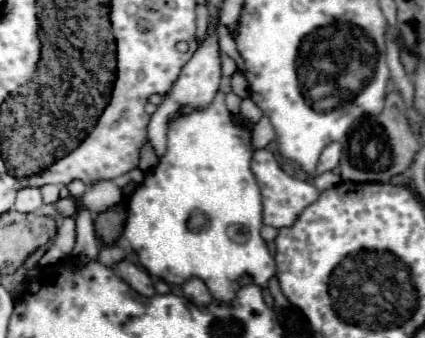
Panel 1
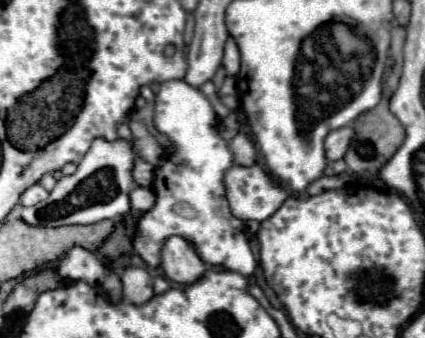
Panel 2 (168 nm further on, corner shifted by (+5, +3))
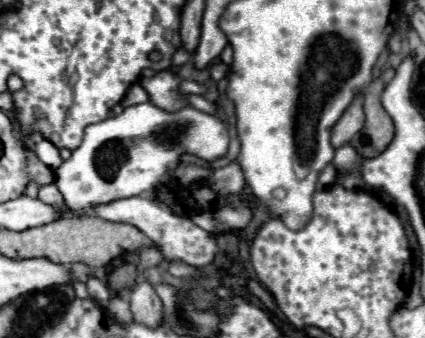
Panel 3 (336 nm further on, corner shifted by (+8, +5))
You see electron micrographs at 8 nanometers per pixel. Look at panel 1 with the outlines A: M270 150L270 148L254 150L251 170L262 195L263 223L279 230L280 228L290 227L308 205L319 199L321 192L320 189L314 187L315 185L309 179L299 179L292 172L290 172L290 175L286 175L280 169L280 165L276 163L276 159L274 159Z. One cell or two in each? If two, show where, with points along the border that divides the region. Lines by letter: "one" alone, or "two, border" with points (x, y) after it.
A: one

